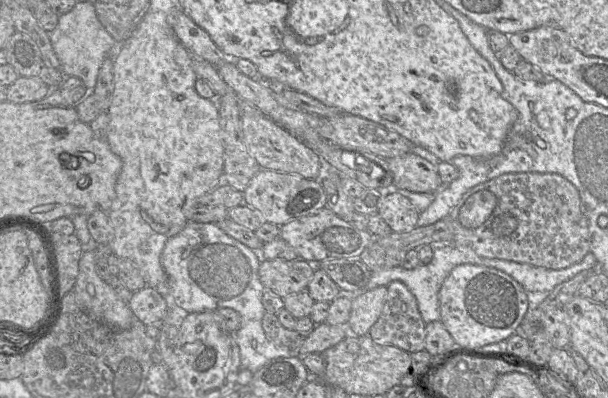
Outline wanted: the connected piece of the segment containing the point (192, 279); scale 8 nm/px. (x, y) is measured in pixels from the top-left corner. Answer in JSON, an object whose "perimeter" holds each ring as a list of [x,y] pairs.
{"perimeter":[[[189,222],[178,234],[167,240],[161,254],[161,263],[168,277],[171,297],[179,307],[188,313],[231,308],[240,314],[241,326],[234,333],[234,339],[239,347],[241,369],[247,369],[252,373],[277,358],[299,356],[302,360],[298,351],[278,346],[265,335],[262,327],[262,319],[266,312],[262,304],[265,288],[258,276],[261,260],[263,259],[260,253],[227,235],[218,224],[201,222]]]}

